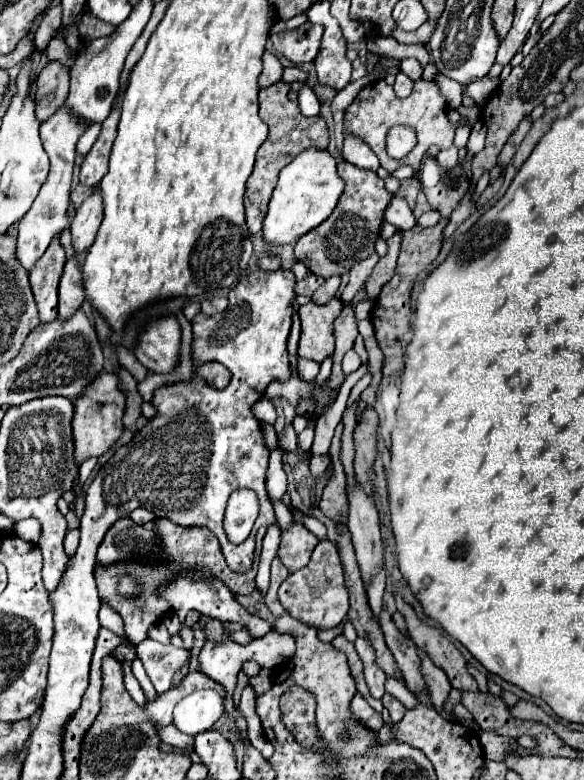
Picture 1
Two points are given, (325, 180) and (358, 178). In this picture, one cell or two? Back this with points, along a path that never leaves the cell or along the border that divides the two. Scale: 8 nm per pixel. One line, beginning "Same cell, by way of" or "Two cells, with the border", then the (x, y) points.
Two cells, with the border (326, 220), (328, 220), (333, 209), (336, 209), (338, 200), (344, 191), (344, 181), (339, 177), (336, 163)

